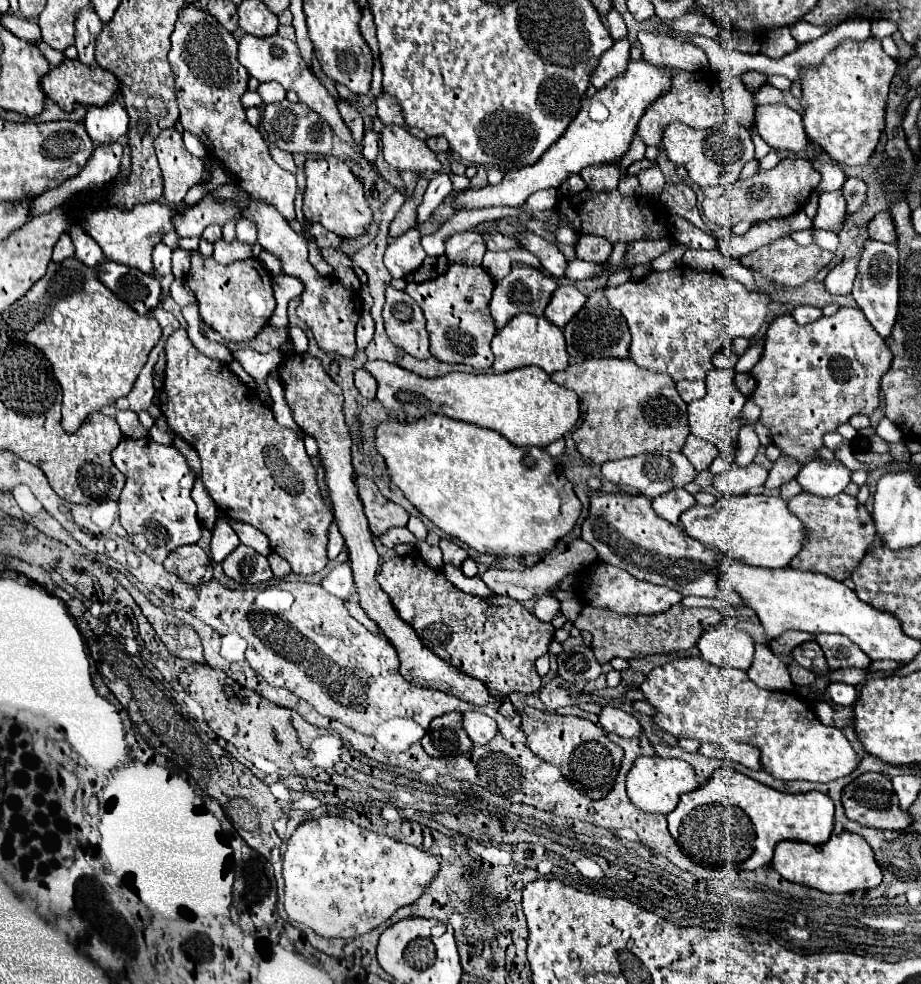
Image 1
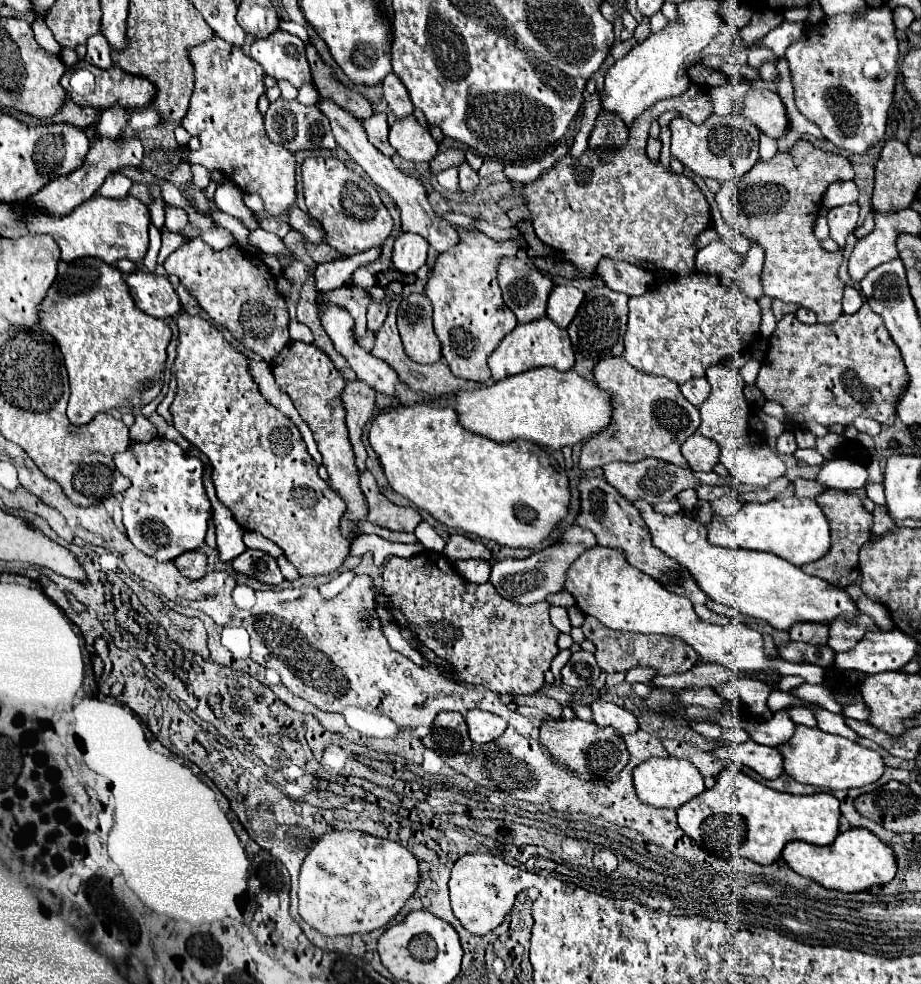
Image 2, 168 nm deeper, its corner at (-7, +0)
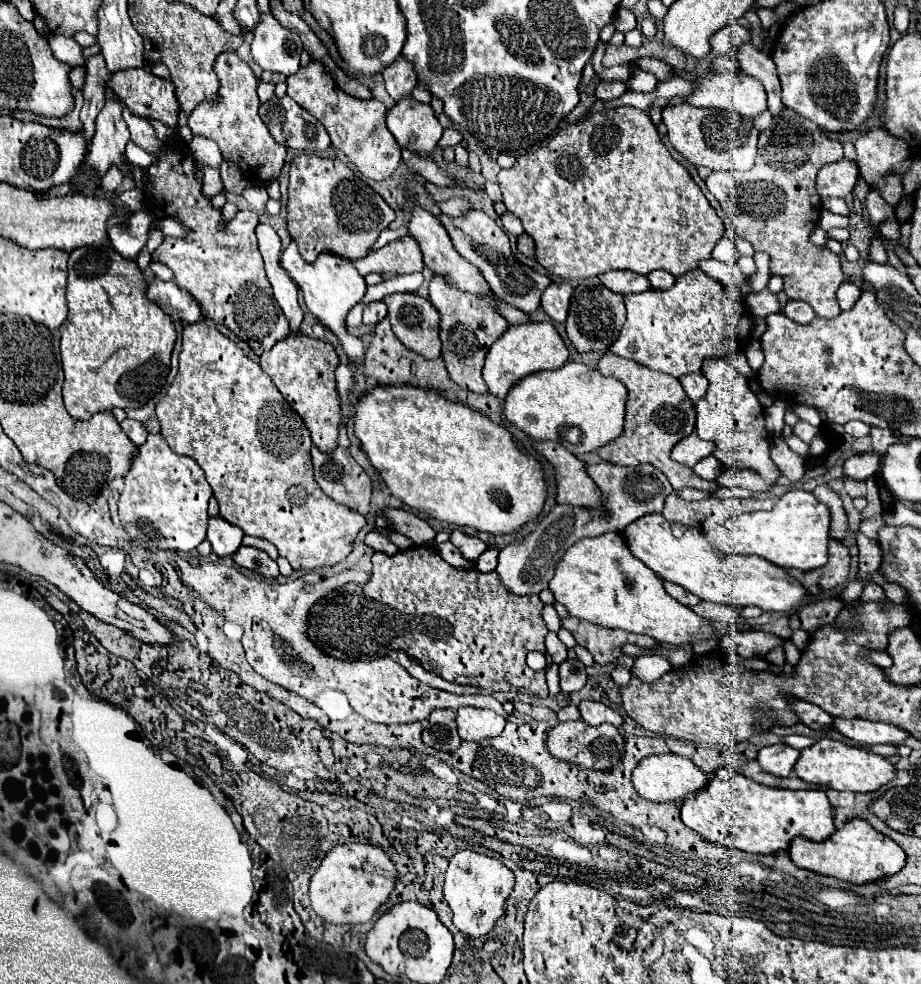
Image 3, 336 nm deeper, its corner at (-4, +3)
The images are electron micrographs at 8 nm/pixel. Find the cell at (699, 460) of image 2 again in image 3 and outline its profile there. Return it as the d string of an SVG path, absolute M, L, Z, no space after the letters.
M690 434L688 438L680 440L674 448L672 448L672 460L684 464L684 466L694 466L696 462L700 462L702 458L710 456L714 452L714 444L706 442L702 438L698 438L696 434Z

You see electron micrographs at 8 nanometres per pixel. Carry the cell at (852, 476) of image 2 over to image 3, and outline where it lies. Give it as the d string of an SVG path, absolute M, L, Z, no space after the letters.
M876 450L854 454L844 462L844 476L856 480L868 480L878 470L880 470L880 454Z

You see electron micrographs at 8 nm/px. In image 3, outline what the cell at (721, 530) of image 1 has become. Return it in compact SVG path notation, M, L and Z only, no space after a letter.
M790 490L776 500L770 512L750 512L726 520L714 532L714 546L736 556L760 556L784 570L816 570L828 562L830 508L816 500L812 492Z

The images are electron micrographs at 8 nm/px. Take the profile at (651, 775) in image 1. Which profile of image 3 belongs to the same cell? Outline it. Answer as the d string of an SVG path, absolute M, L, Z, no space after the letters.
M662 754L662 756L648 756L640 760L632 772L632 782L636 792L642 798L648 798L652 802L670 802L670 800L678 800L678 798L684 798L686 794L702 790L708 784L708 778L688 758L682 758L676 754Z

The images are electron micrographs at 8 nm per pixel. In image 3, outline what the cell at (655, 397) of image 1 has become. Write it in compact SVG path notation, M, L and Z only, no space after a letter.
M608 352L606 356L600 358L598 370L604 376L616 376L628 388L624 434L618 440L608 442L602 448L598 448L598 456L606 462L620 464L620 466L638 466L638 464L648 462L648 464L656 466L670 480L674 490L696 488L696 490L716 492L718 490L716 482L710 482L710 480L696 476L692 468L688 468L684 464L676 464L670 458L670 450L674 448L674 444L678 444L682 438L690 436L694 430L694 422L696 422L694 404L684 394L682 384L668 374L660 374L660 372L650 370L642 364L620 358L612 352Z

